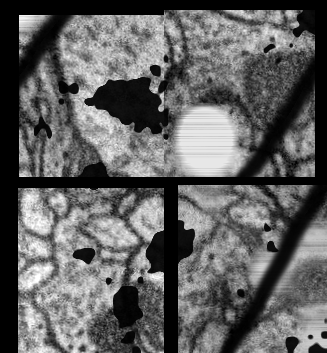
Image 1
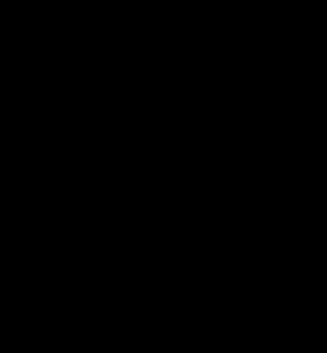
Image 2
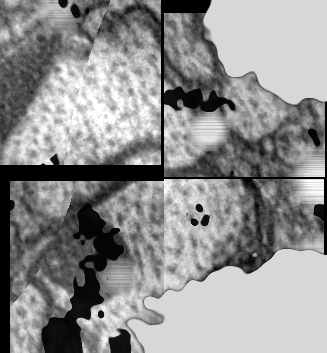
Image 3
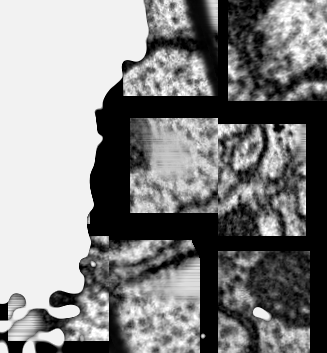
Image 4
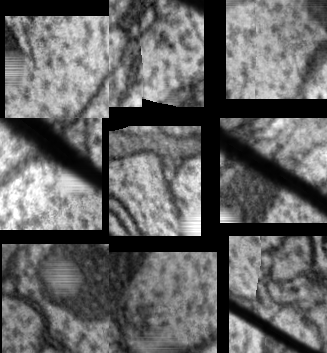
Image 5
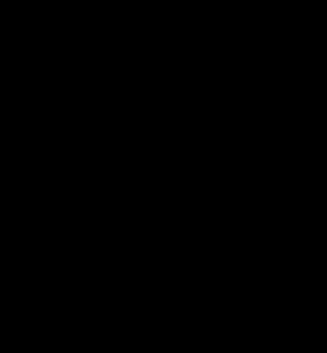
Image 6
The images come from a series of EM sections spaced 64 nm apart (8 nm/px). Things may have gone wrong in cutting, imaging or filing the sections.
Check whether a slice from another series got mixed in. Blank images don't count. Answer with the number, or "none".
1

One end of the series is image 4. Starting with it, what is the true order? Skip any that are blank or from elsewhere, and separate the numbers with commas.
4, 5, 3

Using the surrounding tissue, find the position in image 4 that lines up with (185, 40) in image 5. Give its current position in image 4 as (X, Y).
(138, 329)

